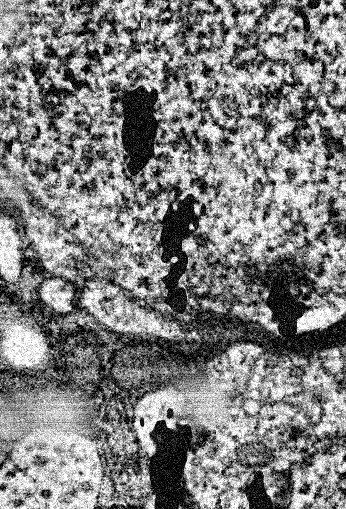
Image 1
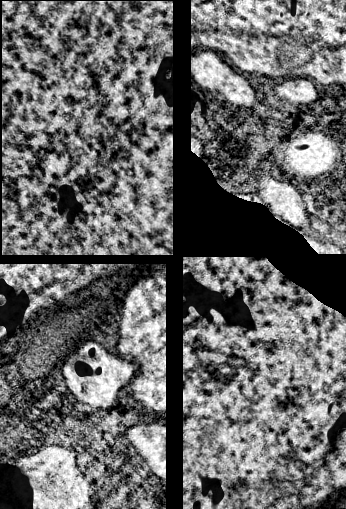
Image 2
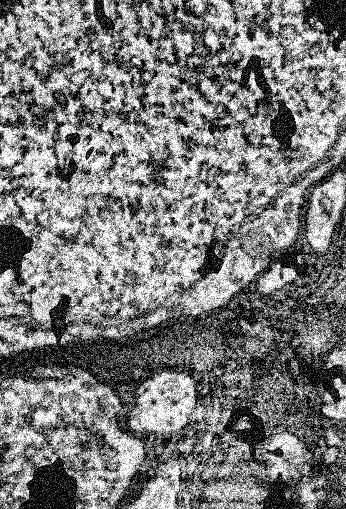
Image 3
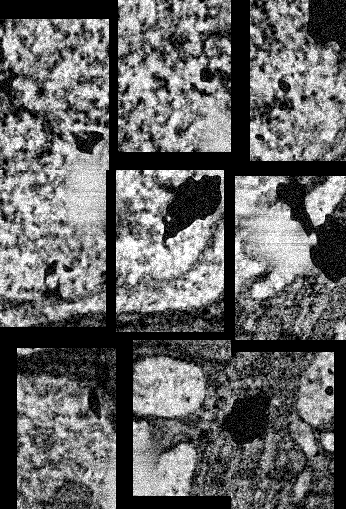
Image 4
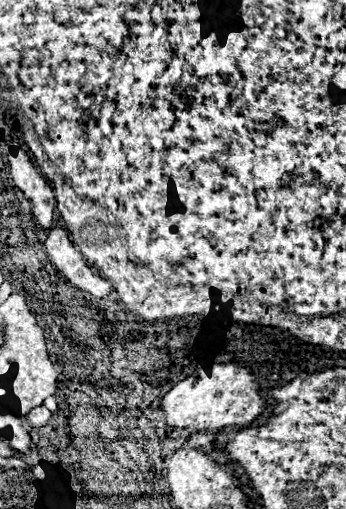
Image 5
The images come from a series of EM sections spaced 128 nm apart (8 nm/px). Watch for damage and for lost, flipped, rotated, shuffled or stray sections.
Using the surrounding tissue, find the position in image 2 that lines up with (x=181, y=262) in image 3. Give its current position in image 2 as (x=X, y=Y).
(x=0, y=273)

